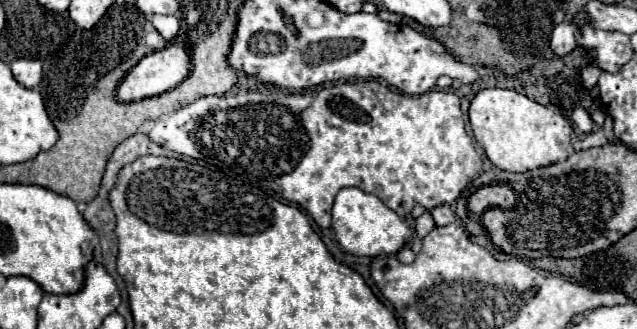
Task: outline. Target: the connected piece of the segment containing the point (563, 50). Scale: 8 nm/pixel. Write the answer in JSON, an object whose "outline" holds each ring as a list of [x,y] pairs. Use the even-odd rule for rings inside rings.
{"outline":[[[568,21],[560,23],[554,31],[552,31],[552,37],[550,37],[550,49],[556,57],[564,57],[568,55],[574,47],[576,47],[576,27]]]}

